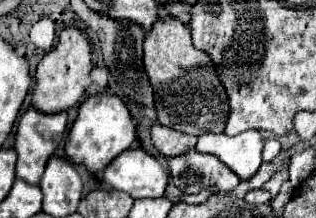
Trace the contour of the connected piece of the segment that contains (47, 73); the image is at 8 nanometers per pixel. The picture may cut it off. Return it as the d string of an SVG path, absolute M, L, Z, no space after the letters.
M73 26L65 28L59 34L59 44L51 52L47 52L37 66L37 74L35 74L37 84L33 90L33 106L45 114L63 112L63 110L75 106L91 84L91 78L89 78L91 68L93 68L91 48L89 48L87 38Z

